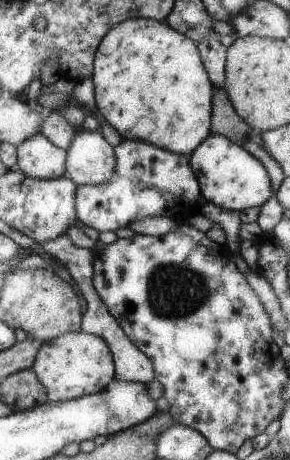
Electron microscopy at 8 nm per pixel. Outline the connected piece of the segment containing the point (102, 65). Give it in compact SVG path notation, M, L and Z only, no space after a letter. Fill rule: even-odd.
M138 17L116 25L103 38L90 77L94 82L96 107L124 139L144 141L179 155L191 156L211 136L216 86L211 81L197 42L172 28L166 20Z

